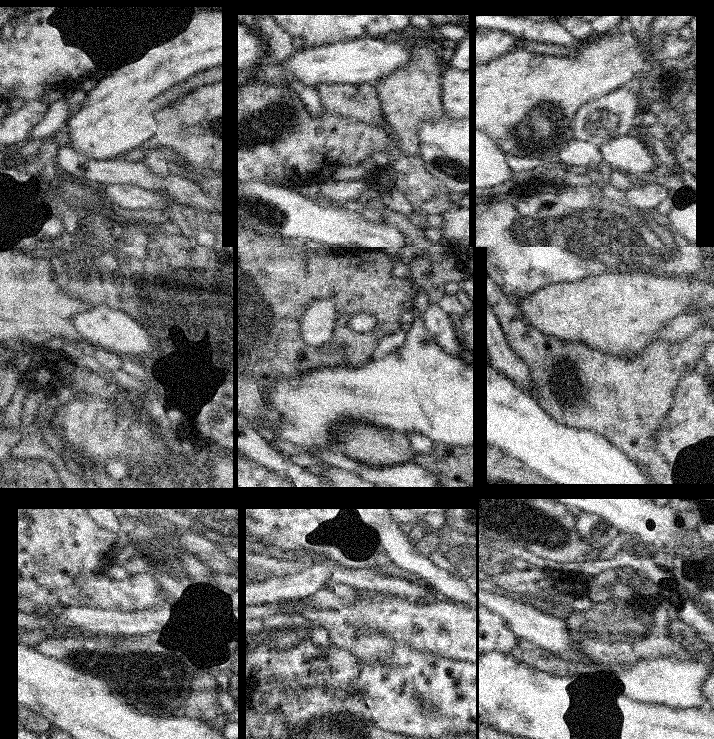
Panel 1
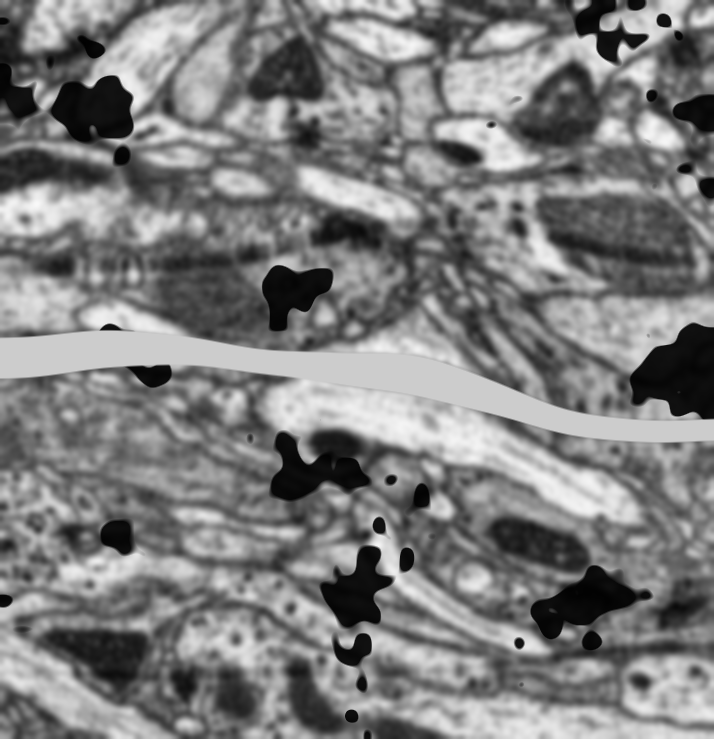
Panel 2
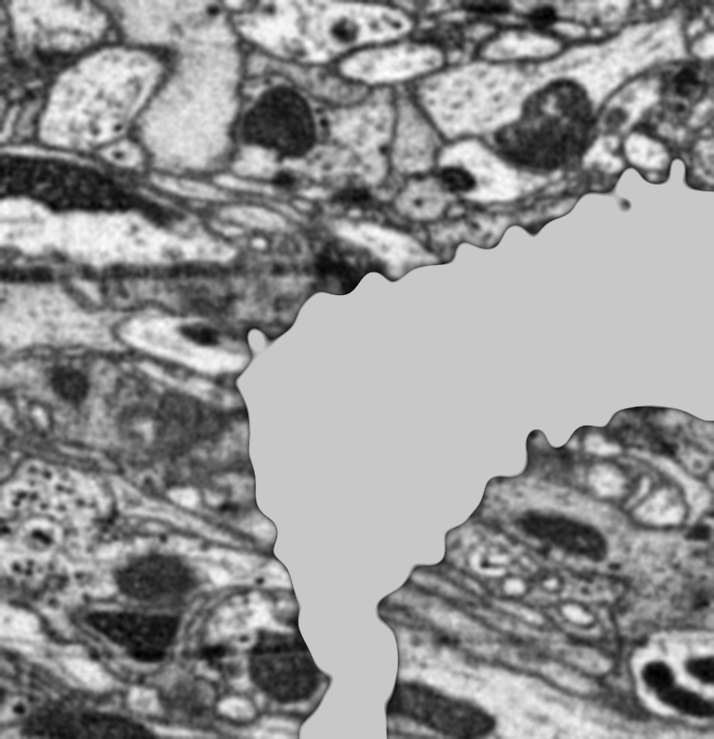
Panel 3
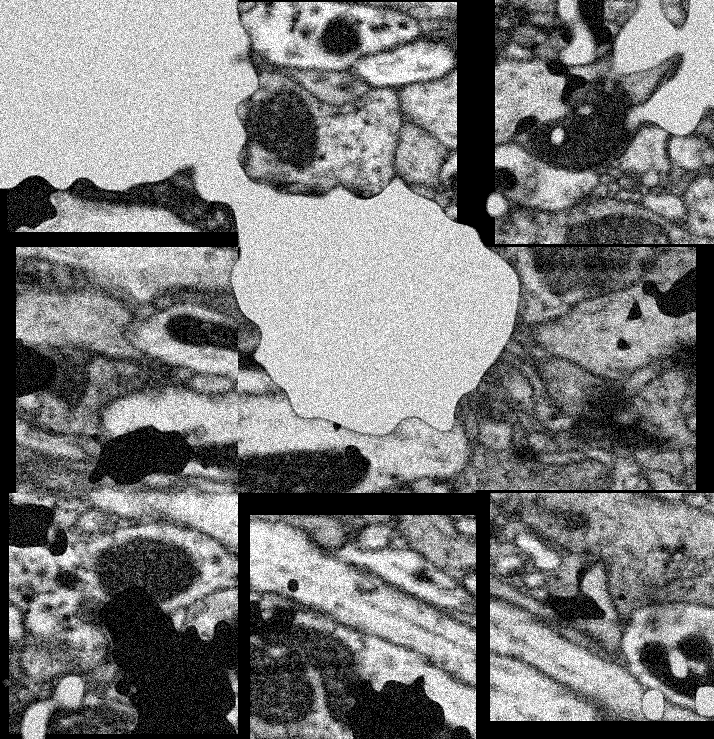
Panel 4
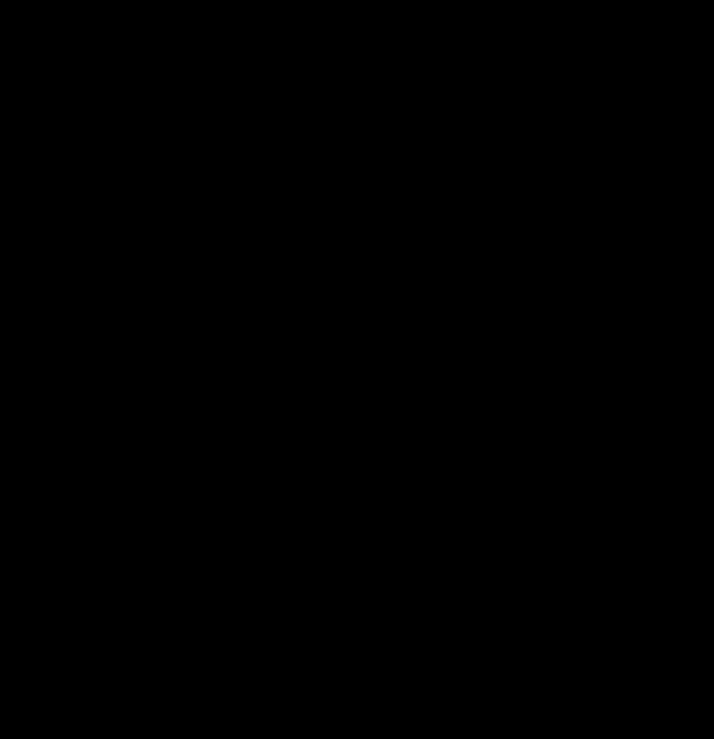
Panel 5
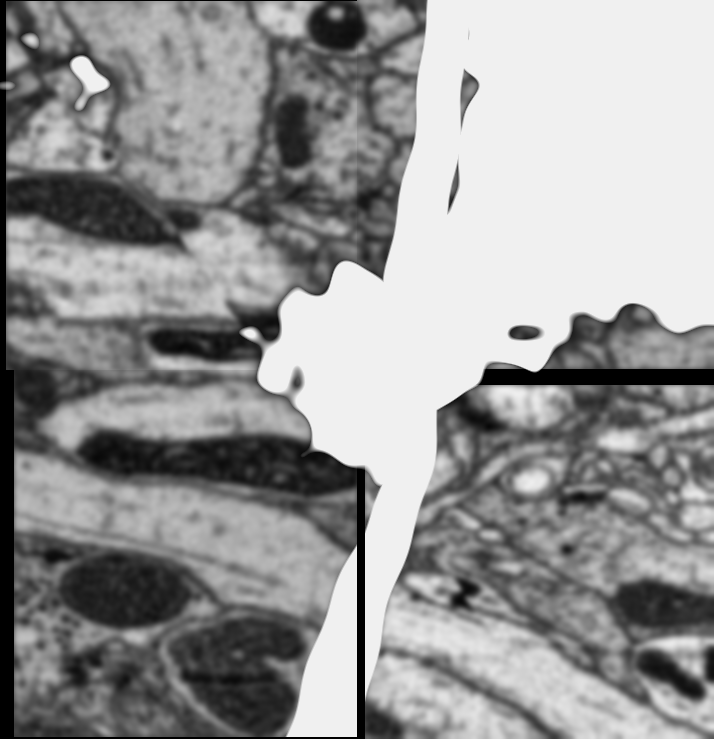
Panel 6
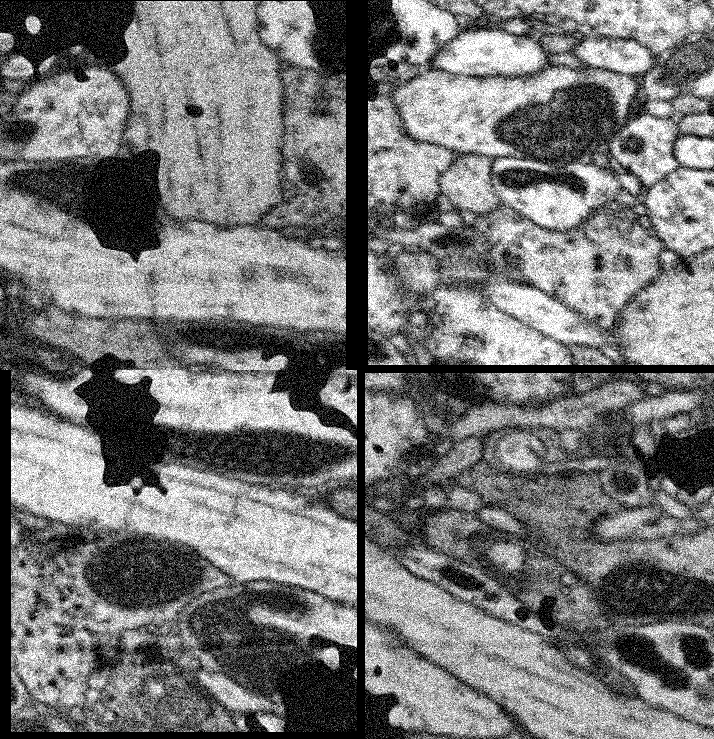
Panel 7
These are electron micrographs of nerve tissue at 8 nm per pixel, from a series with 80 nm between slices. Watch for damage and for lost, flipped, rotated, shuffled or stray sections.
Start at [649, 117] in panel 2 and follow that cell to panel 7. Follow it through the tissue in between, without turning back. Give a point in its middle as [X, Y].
[691, 152]

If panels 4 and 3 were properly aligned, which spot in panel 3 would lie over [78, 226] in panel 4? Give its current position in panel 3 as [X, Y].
[51, 239]

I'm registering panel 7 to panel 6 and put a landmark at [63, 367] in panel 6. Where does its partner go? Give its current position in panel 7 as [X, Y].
[69, 352]

